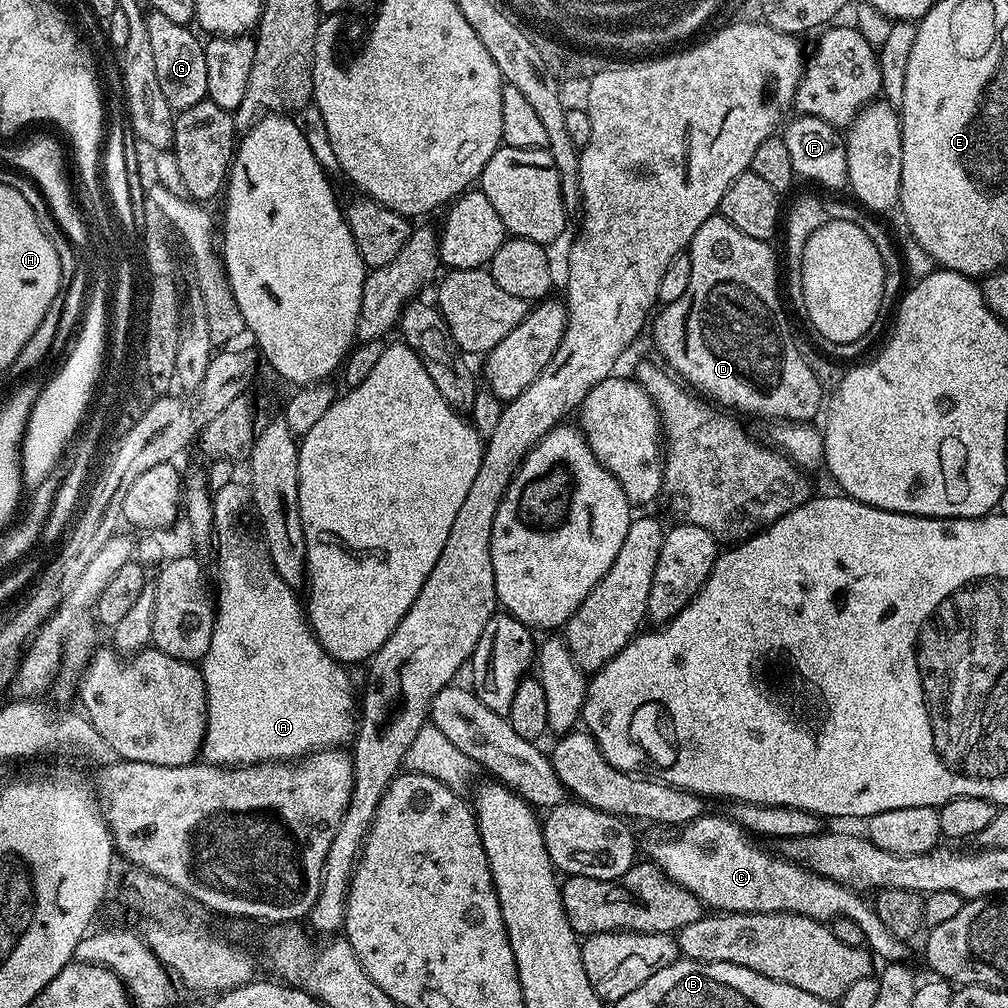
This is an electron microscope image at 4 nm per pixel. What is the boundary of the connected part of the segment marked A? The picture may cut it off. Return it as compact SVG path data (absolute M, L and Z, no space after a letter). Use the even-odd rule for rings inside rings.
M234 482L230 486L222 486L212 497L212 509L214 510L214 540L216 552L216 588L214 584L214 623L212 637L208 652L202 661L204 685L206 686L206 702L208 703L208 728L204 732L204 747L202 756L209 764L221 766L243 766L245 764L262 764L265 762L292 762L297 758L303 758L309 752L319 752L321 748L334 748L344 746L353 739L358 727L358 700L352 697L352 680L348 677L349 669L324 649L318 642L312 628L308 625L305 609L296 601L297 593L289 588L286 582L274 570L274 566L268 560L268 553L255 539L251 540L240 529L240 515L250 504L250 492L243 483Z

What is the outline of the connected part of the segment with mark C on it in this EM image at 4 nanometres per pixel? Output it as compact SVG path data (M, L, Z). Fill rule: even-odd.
M705 814L696 820L689 820L687 824L679 829L677 836L669 840L656 840L648 848L647 859L656 867L660 868L678 886L690 890L696 895L701 905L710 907L717 913L721 912L793 912L799 916L808 916L811 920L831 922L833 920L849 920L858 922L858 930L862 930L864 944L877 957L881 956L884 962L904 962L909 958L908 947L905 941L900 940L890 930L886 930L882 918L878 918L875 907L868 904L861 893L842 886L825 876L805 868L803 864L796 864L793 860L786 860L775 851L763 852L757 841L748 832L740 827L735 820L724 816L711 816Z

